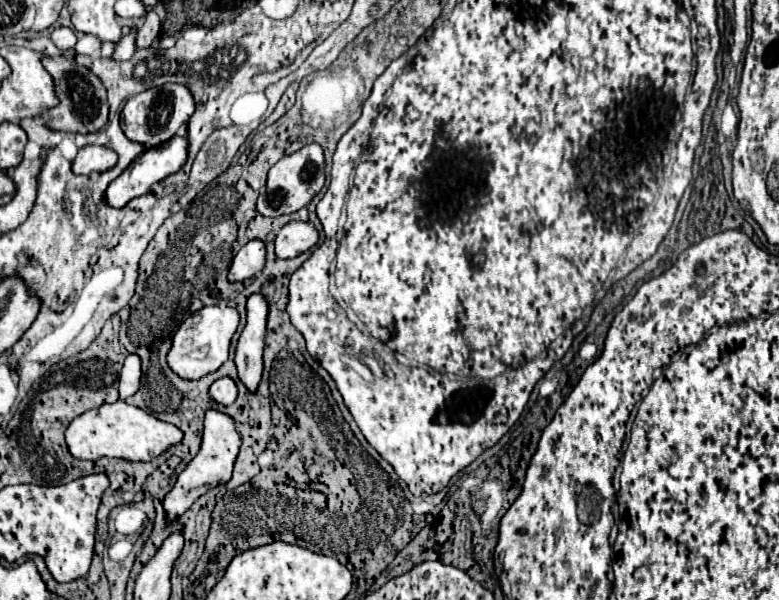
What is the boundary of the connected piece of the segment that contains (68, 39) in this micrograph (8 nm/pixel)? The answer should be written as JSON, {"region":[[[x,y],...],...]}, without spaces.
{"region":[[[56,28],[52,32],[52,42],[60,48],[60,50],[72,50],[76,44],[76,34],[72,28]]]}

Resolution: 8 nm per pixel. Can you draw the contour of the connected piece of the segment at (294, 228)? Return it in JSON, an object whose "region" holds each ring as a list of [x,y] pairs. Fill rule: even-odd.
{"region":[[[288,222],[276,236],[274,250],[278,258],[296,258],[318,242],[318,232],[310,222]]]}

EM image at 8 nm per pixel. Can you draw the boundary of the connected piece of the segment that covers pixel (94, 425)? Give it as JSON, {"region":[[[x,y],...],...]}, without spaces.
{"region":[[[122,398],[112,404],[102,404],[100,408],[88,410],[74,418],[66,428],[66,444],[74,458],[80,460],[98,460],[98,458],[124,458],[130,462],[148,462],[160,456],[168,446],[178,444],[182,440],[182,432],[168,424],[160,422],[152,414],[126,404]]]}

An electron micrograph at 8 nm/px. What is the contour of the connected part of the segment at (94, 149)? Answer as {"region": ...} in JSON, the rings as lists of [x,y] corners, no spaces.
{"region":[[[90,144],[90,146],[84,146],[76,160],[72,162],[72,170],[74,174],[92,174],[92,172],[106,172],[110,168],[116,166],[116,152],[108,146],[96,146],[96,144]]]}

